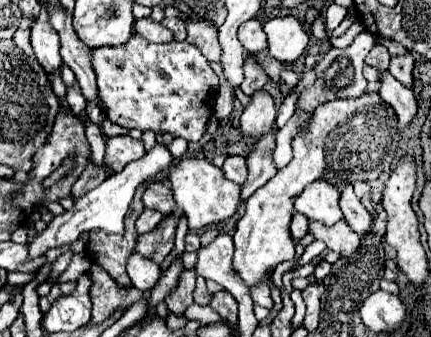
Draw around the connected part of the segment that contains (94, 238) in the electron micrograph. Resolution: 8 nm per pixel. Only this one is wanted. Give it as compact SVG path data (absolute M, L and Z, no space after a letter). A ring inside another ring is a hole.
M138 186L134 192L134 200L130 204L130 210L124 218L124 232L122 234L106 234L102 230L90 232L90 242L86 246L86 252L92 262L98 262L112 278L118 278L122 286L130 286L130 280L126 278L126 258L134 252L134 242L138 238L138 232L134 230L134 222L138 214L142 214L142 190L144 186Z

